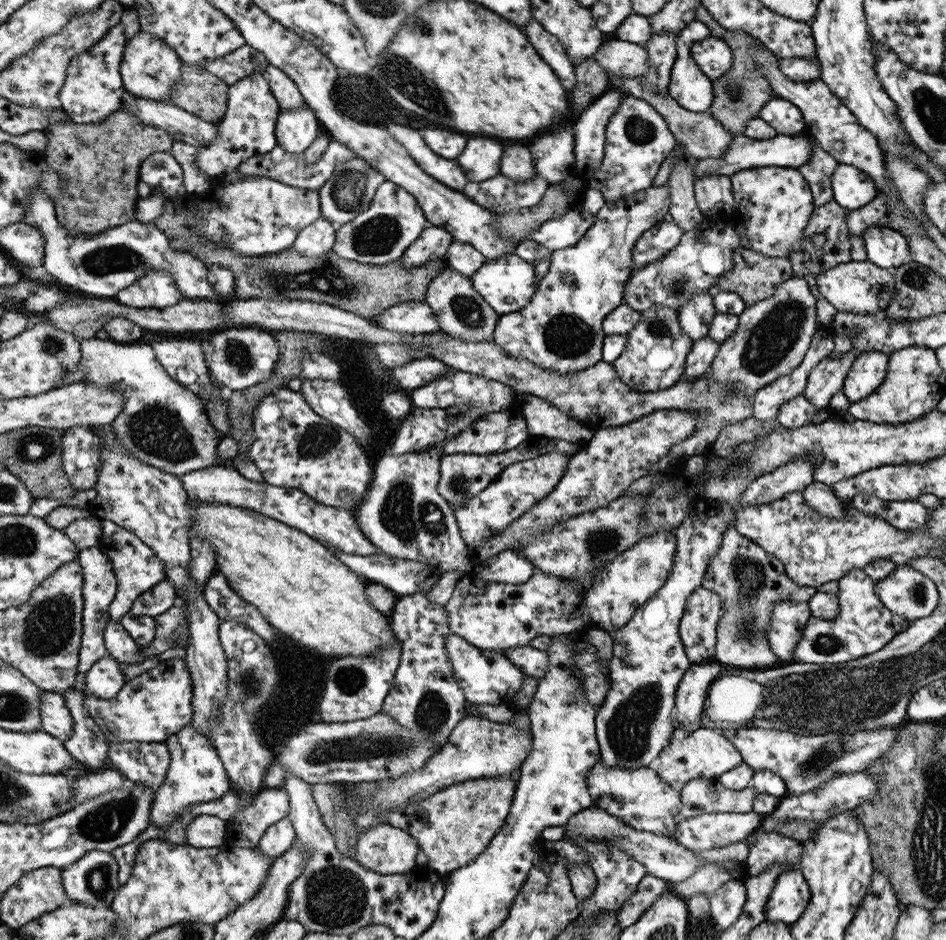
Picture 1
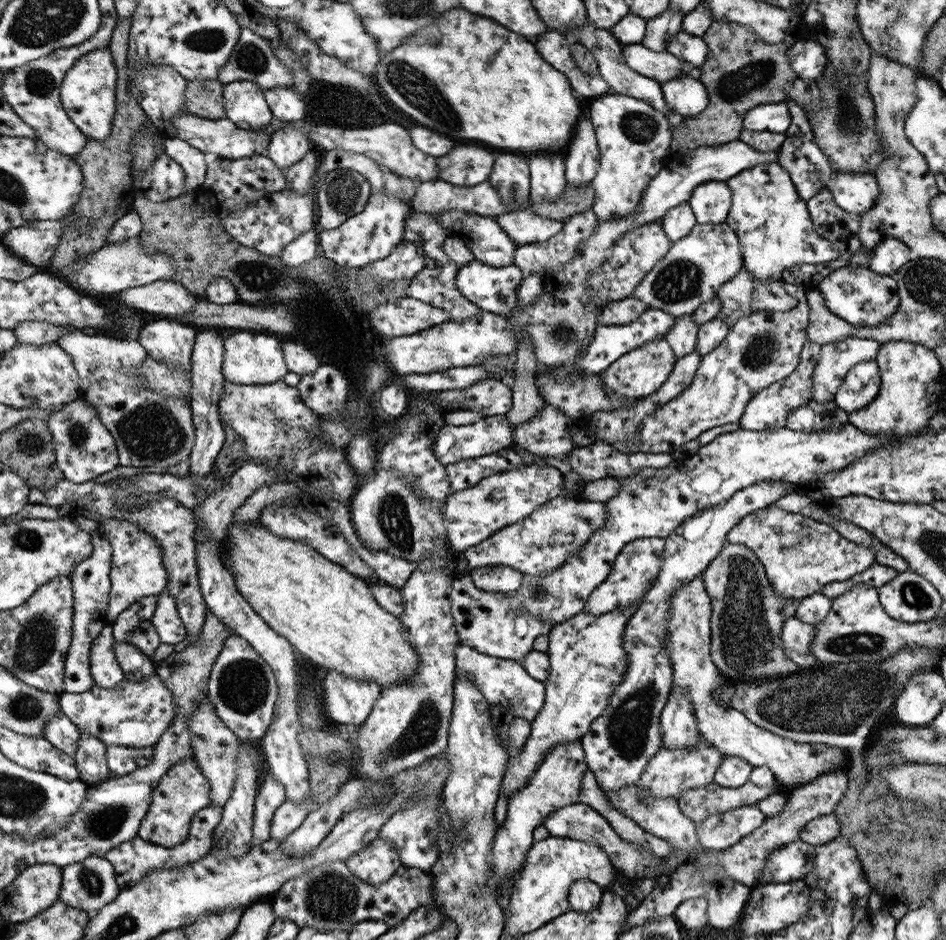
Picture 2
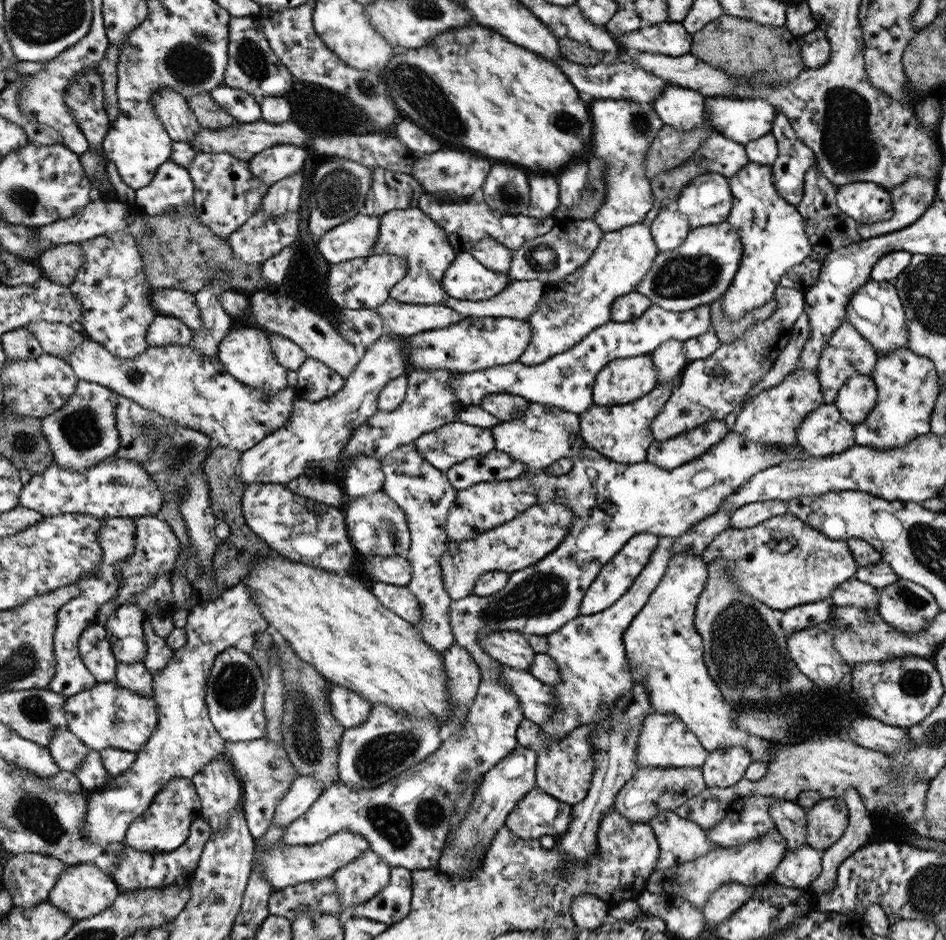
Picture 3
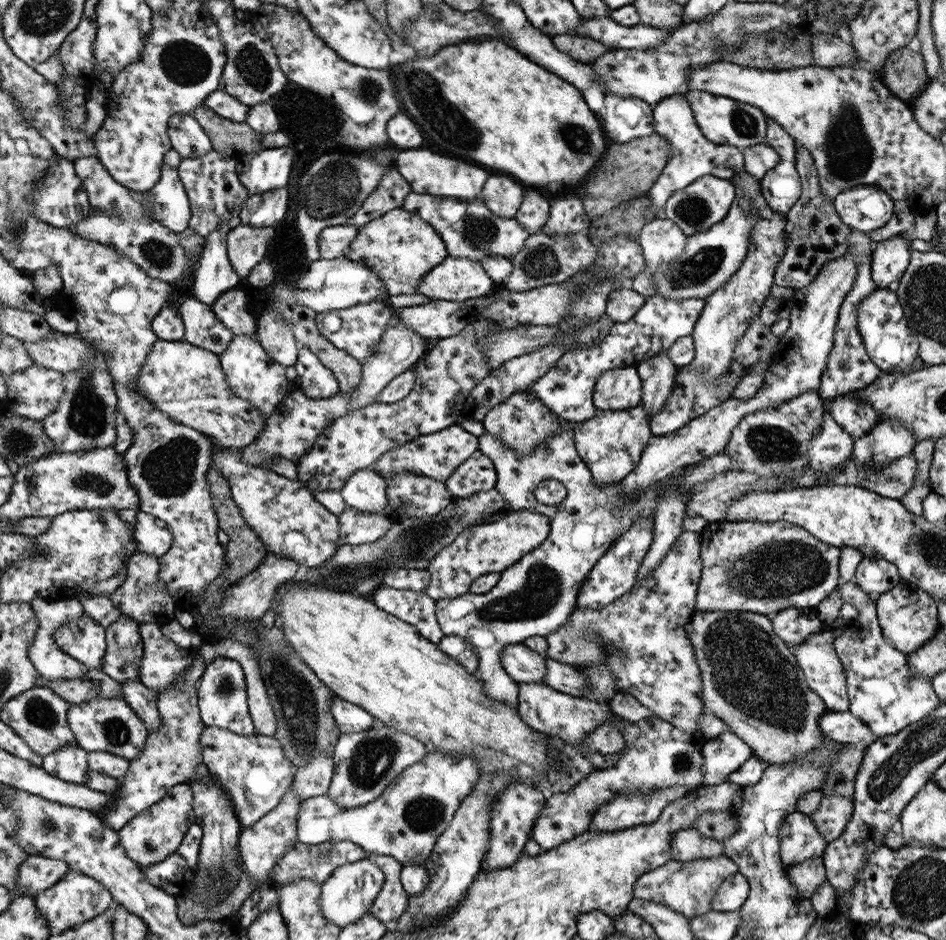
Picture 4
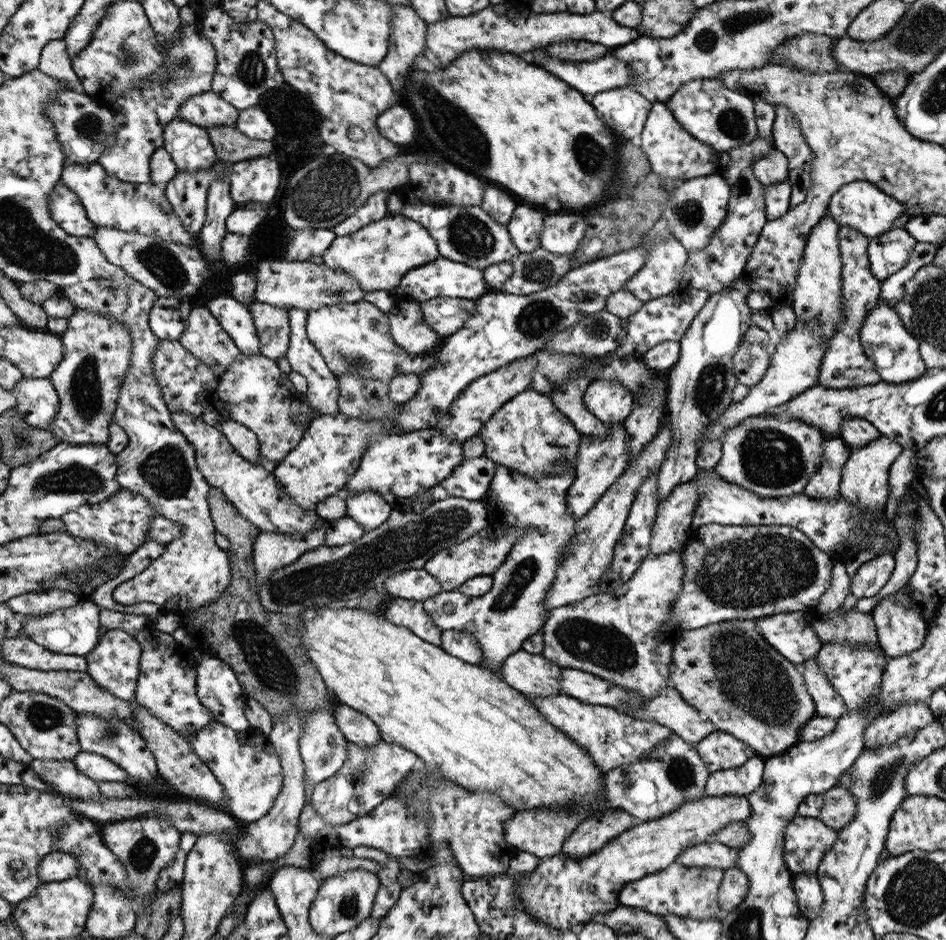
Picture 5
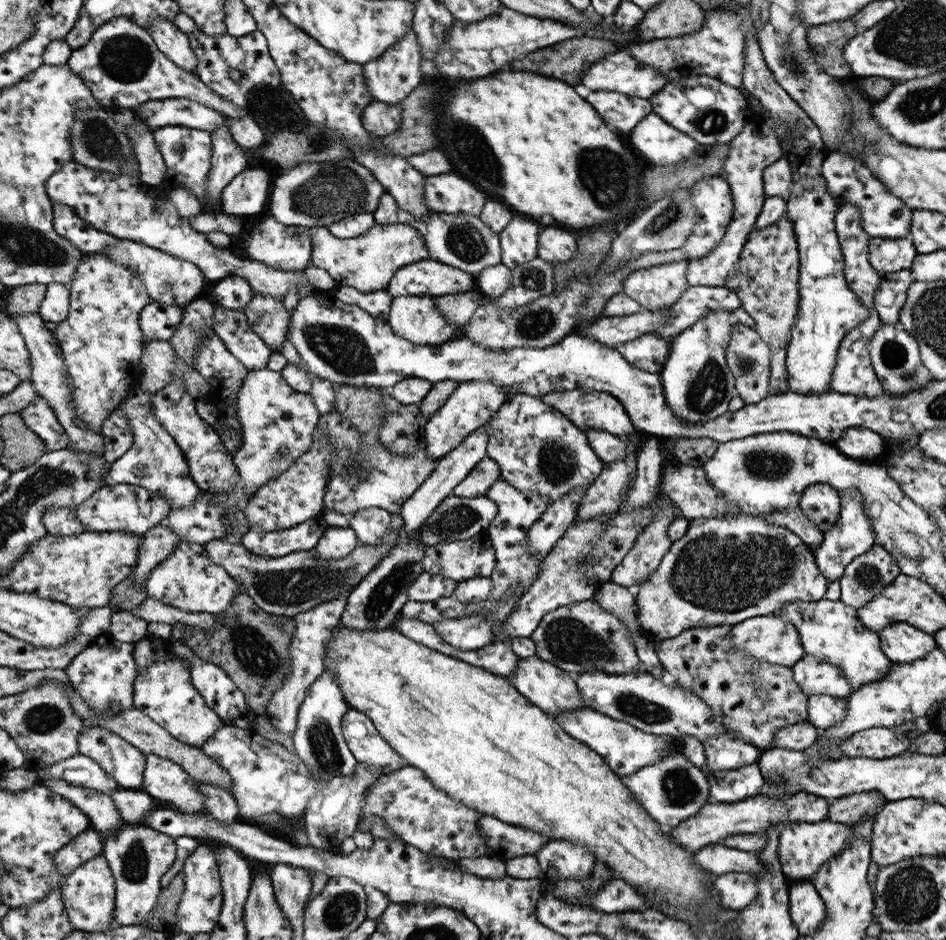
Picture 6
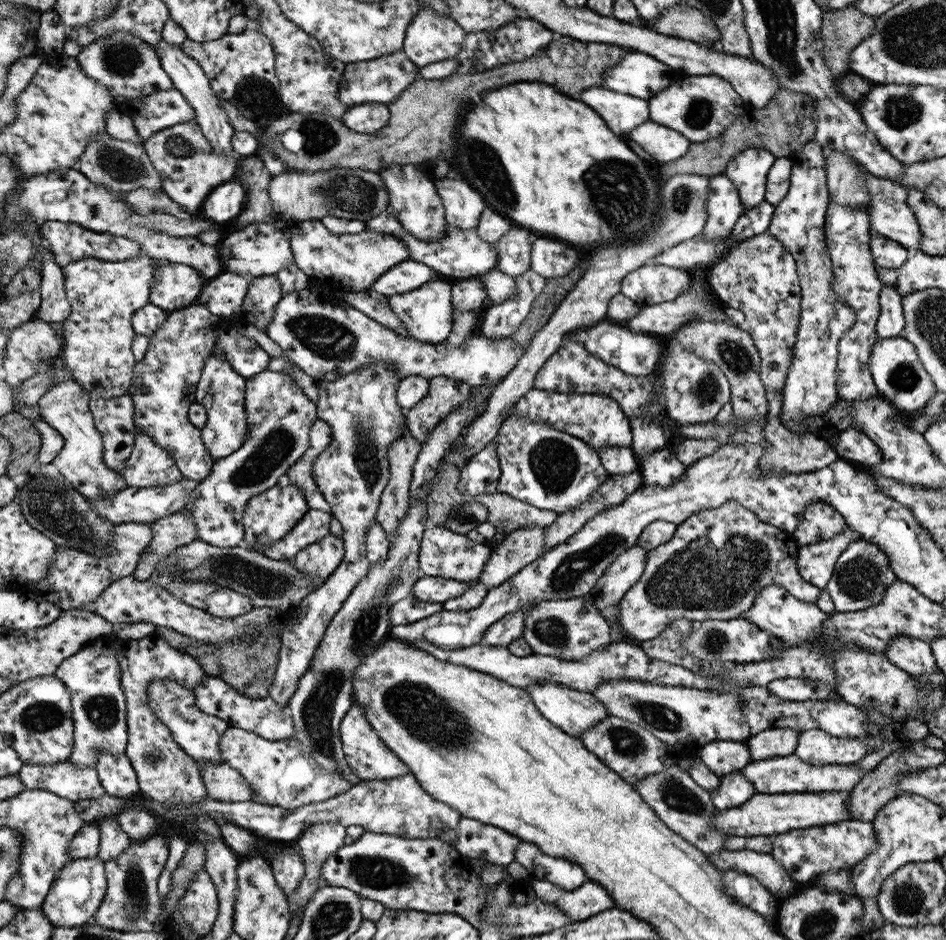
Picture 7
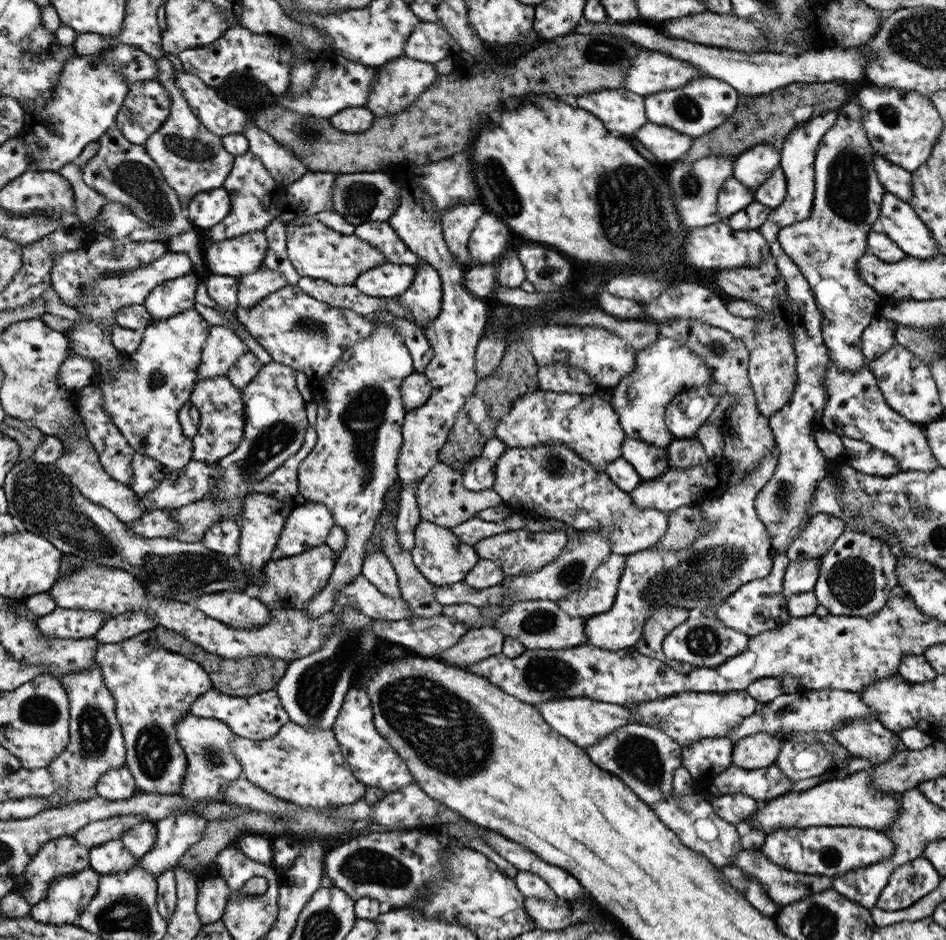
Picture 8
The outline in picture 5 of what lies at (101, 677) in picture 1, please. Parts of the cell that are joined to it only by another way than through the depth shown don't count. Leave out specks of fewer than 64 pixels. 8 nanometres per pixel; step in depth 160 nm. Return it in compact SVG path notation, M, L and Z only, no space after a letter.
M81 598L80 602L71 605L60 605L58 609L52 609L50 613L41 617L16 614L16 617L24 623L21 636L28 636L34 642L48 647L58 654L75 654L85 657L98 644L101 624L99 621L100 608L89 598Z

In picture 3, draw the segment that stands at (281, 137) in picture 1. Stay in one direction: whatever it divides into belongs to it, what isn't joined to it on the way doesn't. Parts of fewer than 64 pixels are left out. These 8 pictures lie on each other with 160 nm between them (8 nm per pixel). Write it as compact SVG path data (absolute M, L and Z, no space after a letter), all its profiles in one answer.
M278 144L252 157L249 169L256 178L271 185L300 172L308 152L305 146Z

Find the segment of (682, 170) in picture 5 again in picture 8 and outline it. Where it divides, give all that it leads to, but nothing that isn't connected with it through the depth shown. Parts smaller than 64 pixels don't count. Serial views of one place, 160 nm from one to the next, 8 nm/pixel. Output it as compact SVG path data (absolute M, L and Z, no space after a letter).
M647 122L636 131L636 138L657 160L682 159L690 150L693 138L667 126Z

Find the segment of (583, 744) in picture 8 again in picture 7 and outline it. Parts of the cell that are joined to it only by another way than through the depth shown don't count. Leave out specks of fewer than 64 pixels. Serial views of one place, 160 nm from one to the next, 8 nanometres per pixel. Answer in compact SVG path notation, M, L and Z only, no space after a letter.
M539 682L527 690L530 698L537 705L537 709L550 720L554 726L562 728L568 735L580 738L594 724L603 722L608 716L608 709L589 692L574 690L556 682Z

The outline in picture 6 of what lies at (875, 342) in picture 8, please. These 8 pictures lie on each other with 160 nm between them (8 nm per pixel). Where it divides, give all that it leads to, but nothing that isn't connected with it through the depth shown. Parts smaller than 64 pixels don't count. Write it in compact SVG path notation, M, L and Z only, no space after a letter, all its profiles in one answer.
M910 269L884 273L875 294L875 308L881 323L896 325L900 311L907 300L907 290L912 279Z

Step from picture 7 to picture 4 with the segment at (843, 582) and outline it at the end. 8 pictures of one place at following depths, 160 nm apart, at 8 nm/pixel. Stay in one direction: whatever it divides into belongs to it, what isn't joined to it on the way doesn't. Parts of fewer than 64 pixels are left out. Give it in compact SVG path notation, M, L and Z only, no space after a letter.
M864 557L852 579L866 594L877 597L896 587L902 580L897 566L884 559Z

